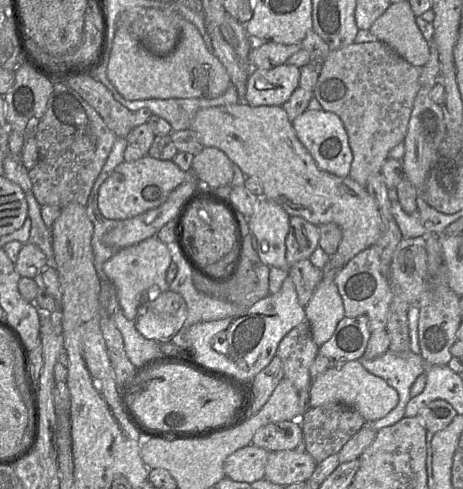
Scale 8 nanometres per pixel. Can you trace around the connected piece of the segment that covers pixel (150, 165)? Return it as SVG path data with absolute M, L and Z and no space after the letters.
M148 155L119 164L101 184L97 204L101 215L109 220L125 220L160 206L168 196L187 179L187 172L181 170L172 160L158 160Z

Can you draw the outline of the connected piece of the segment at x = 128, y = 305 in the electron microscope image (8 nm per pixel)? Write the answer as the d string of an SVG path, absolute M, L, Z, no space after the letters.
M152 236L135 245L120 249L103 266L107 279L117 291L117 297L125 317L135 321L140 314L140 307L151 292L169 289L166 273L172 262L171 247L157 236Z

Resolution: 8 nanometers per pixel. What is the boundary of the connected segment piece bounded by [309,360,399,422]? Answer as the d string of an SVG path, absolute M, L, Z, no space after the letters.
M359 360L328 368L313 380L309 393L311 408L328 403L342 403L358 411L367 422L385 417L397 406L399 400L397 391L382 378L369 373Z

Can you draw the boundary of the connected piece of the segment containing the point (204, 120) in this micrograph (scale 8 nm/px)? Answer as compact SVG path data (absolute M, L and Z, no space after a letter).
M238 102L236 104L203 108L203 109L200 109L195 114L192 120L190 129L196 133L196 136L199 142L204 147L218 148L219 150L223 151L234 164L239 166L239 168L241 169L241 171L244 173L246 177L257 178L260 181L262 188L264 190L264 197L281 205L283 209L290 216L300 216L304 218L305 220L307 220L308 222L313 223L317 226L333 222L333 223L336 223L340 227L342 231L342 238L336 252L330 256L330 260L327 263L328 270L338 271L347 262L349 262L349 260L351 260L355 255L357 255L359 252L363 251L364 249L368 248L369 246L375 244L376 241L379 239L382 233L382 219L381 219L381 215L378 210L377 204L375 200L371 197L371 195L368 193L367 189L361 186L356 181L354 181L350 176L339 177L329 172L321 170L317 166L315 160L307 151L307 149L298 140L296 133L293 129L292 123L289 120L289 117L286 111L282 108L282 106L250 106L245 102Z

